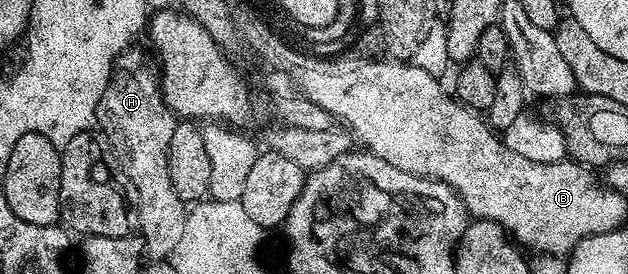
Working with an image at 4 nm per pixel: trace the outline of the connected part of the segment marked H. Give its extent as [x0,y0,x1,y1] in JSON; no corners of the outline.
[97,49,187,257]

